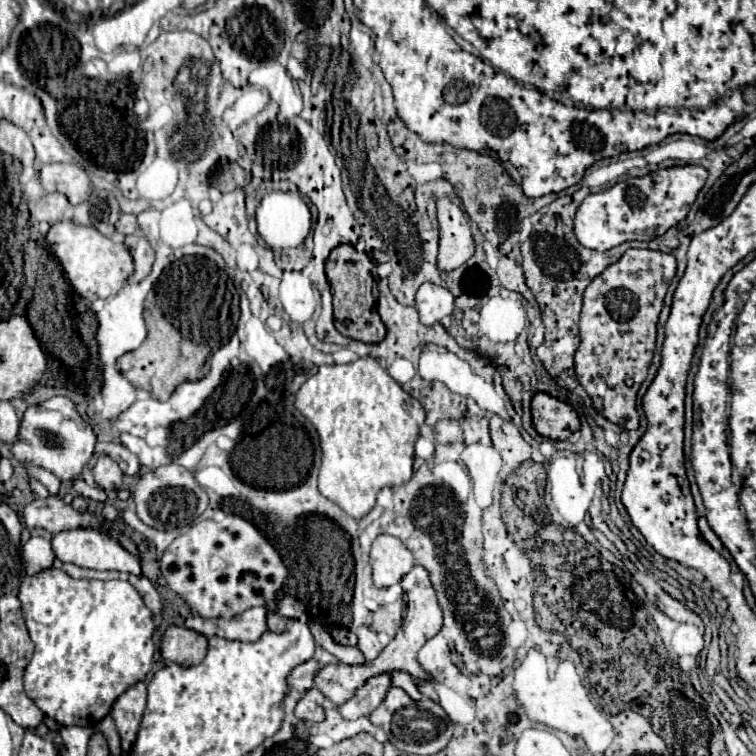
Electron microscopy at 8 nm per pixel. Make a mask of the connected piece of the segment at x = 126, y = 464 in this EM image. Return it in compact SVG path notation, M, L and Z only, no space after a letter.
M100 442L98 444L98 450L102 454L108 454L120 468L126 476L136 476L140 472L140 464L138 464L138 458L128 450L124 448L122 444L112 444L112 442Z

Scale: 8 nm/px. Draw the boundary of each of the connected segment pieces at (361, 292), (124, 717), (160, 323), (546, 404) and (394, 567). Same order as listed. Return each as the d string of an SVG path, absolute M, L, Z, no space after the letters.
M350 244L336 246L330 252L326 262L328 262L326 276L328 276L330 292L334 296L334 326L336 326L336 330L340 334L344 334L346 338L360 340L366 344L384 340L386 328L376 312L376 298L372 294L372 286L376 282L374 280L376 278L374 262L364 252L356 252L354 246L350 246Z
M138 682L132 688L128 688L112 706L110 716L116 720L124 752L130 752L136 740L136 732L138 732L144 708L146 708L146 684L144 682Z
M152 304L144 310L144 320L146 320L146 328L148 328L148 336L146 336L144 344L140 348L120 356L120 360L116 360L116 366L132 386L148 390L158 400L168 400L172 390L178 384L198 378L198 372L204 366L204 362L210 354L210 348L184 340L182 334L162 316L162 310L156 304Z
M538 392L532 398L532 422L536 432L550 440L566 440L580 428L576 410L544 392Z
M378 536L370 550L370 564L376 588L398 584L414 566L412 552L394 536Z

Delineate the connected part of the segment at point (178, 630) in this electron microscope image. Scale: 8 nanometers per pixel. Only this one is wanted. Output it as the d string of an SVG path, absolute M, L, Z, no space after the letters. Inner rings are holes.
M168 626L160 642L160 654L168 662L176 662L180 666L196 666L204 660L208 648L208 640L182 626Z

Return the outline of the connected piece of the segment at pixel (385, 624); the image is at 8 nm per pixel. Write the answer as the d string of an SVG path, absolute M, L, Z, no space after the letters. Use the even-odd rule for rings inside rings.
M394 602L394 604L380 606L370 626L374 632L386 632L392 638L398 632L400 624L402 624L402 602Z

